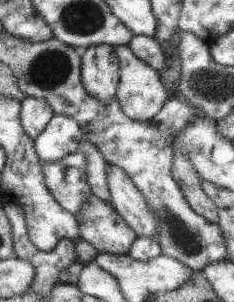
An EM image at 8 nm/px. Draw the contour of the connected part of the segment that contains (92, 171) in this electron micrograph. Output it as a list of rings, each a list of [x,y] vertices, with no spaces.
[[[84,138],[79,145],[79,151],[85,153],[87,159],[87,180],[91,192],[106,205],[112,205],[112,197],[107,182],[107,166],[104,156]]]

